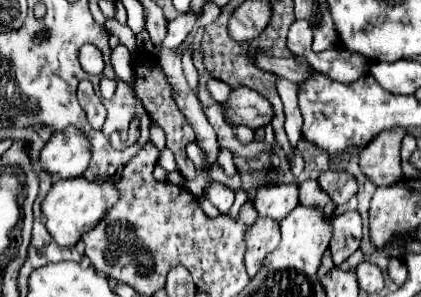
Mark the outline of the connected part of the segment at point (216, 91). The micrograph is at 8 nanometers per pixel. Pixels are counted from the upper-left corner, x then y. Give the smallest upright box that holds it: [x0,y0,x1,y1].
[209,78,231,104]

